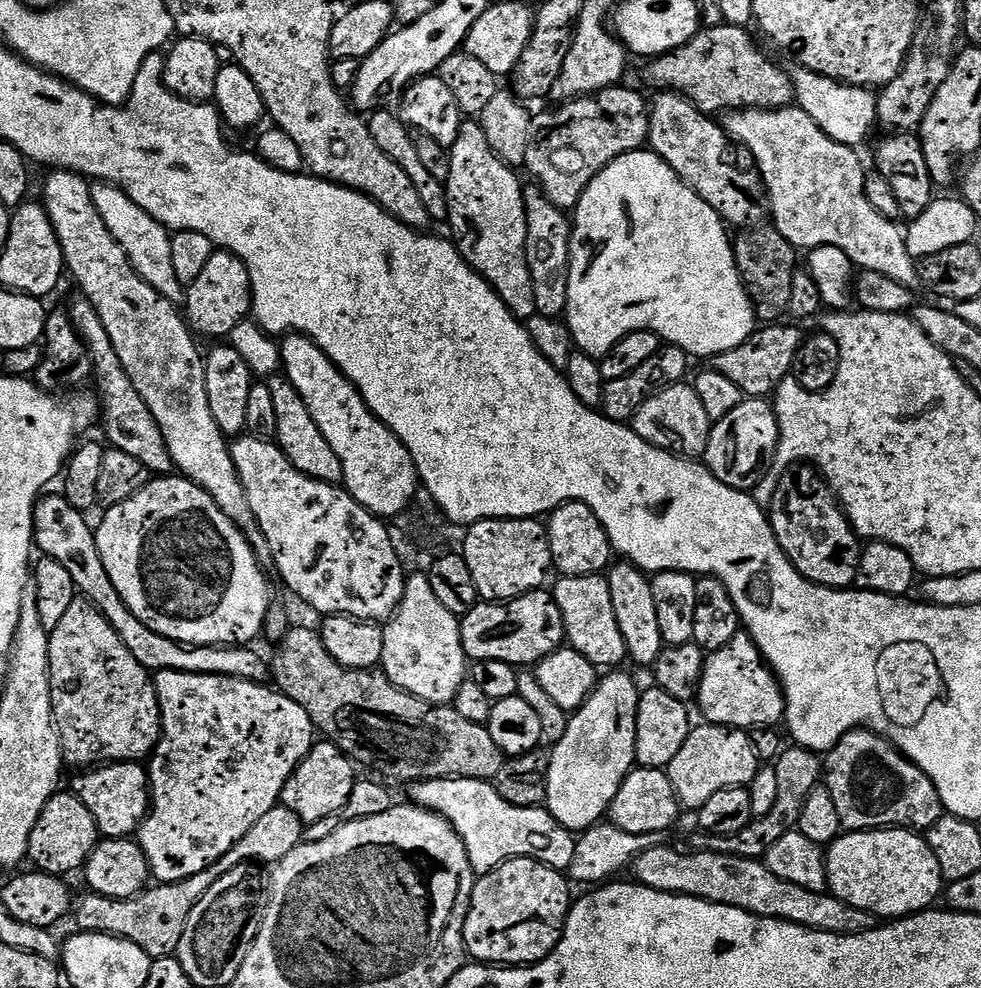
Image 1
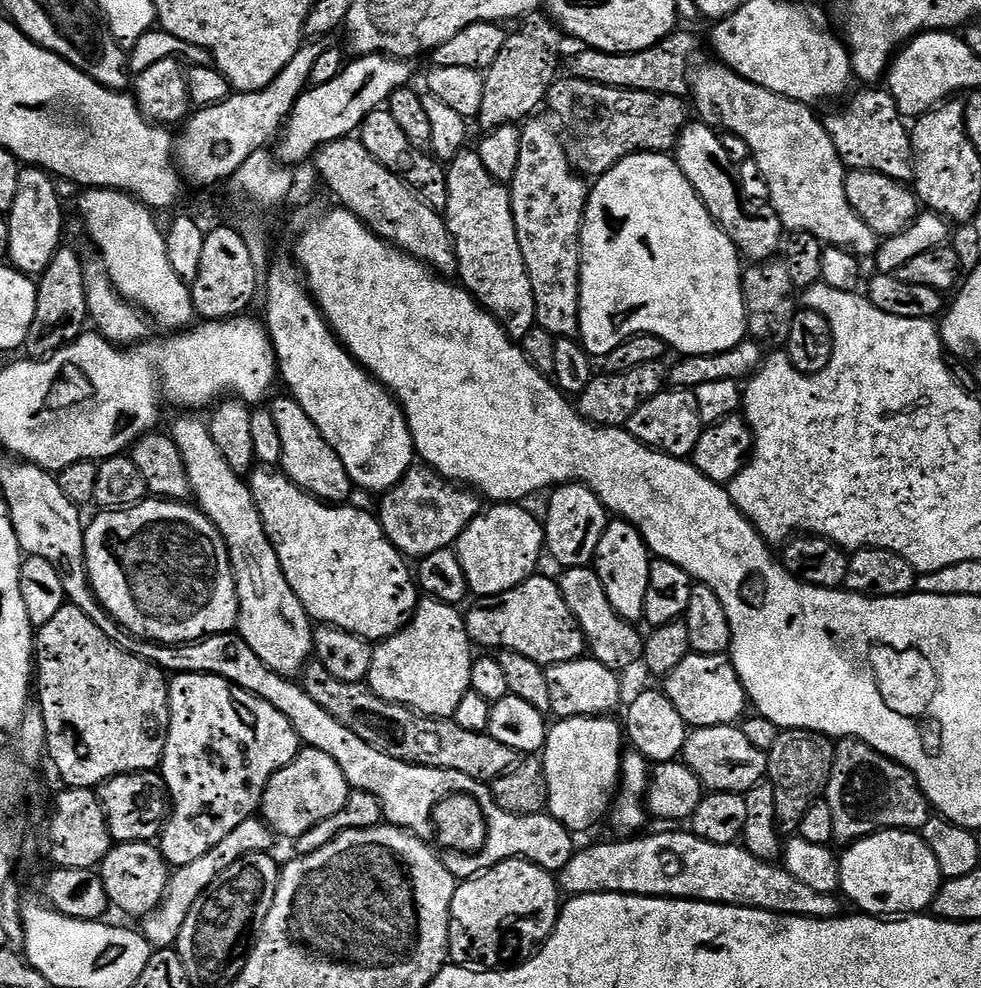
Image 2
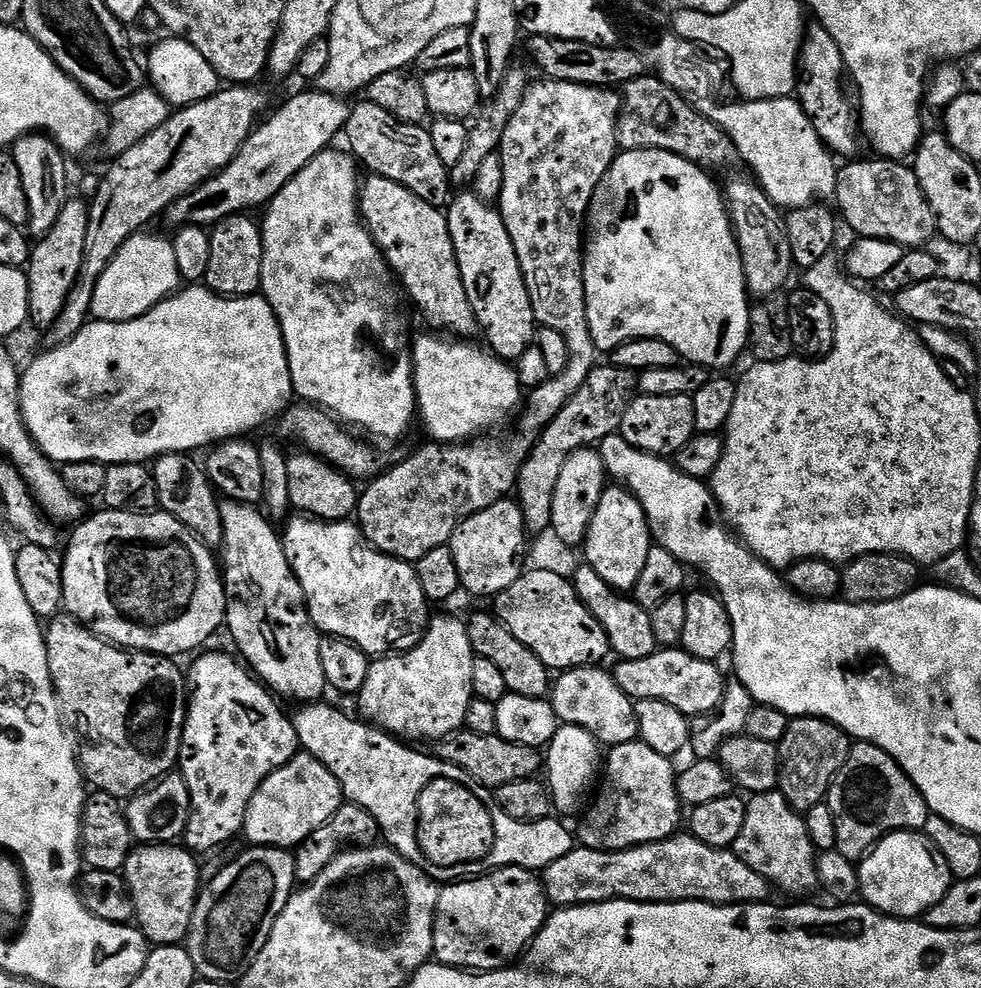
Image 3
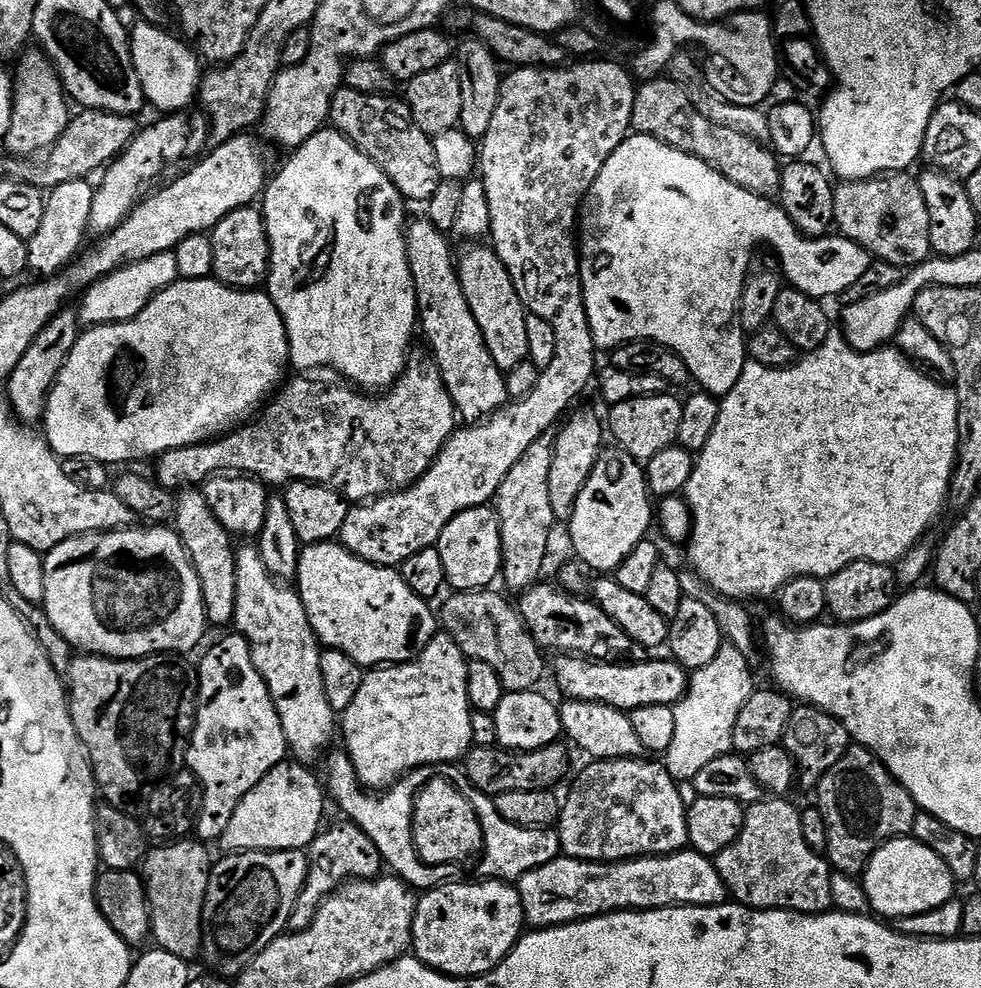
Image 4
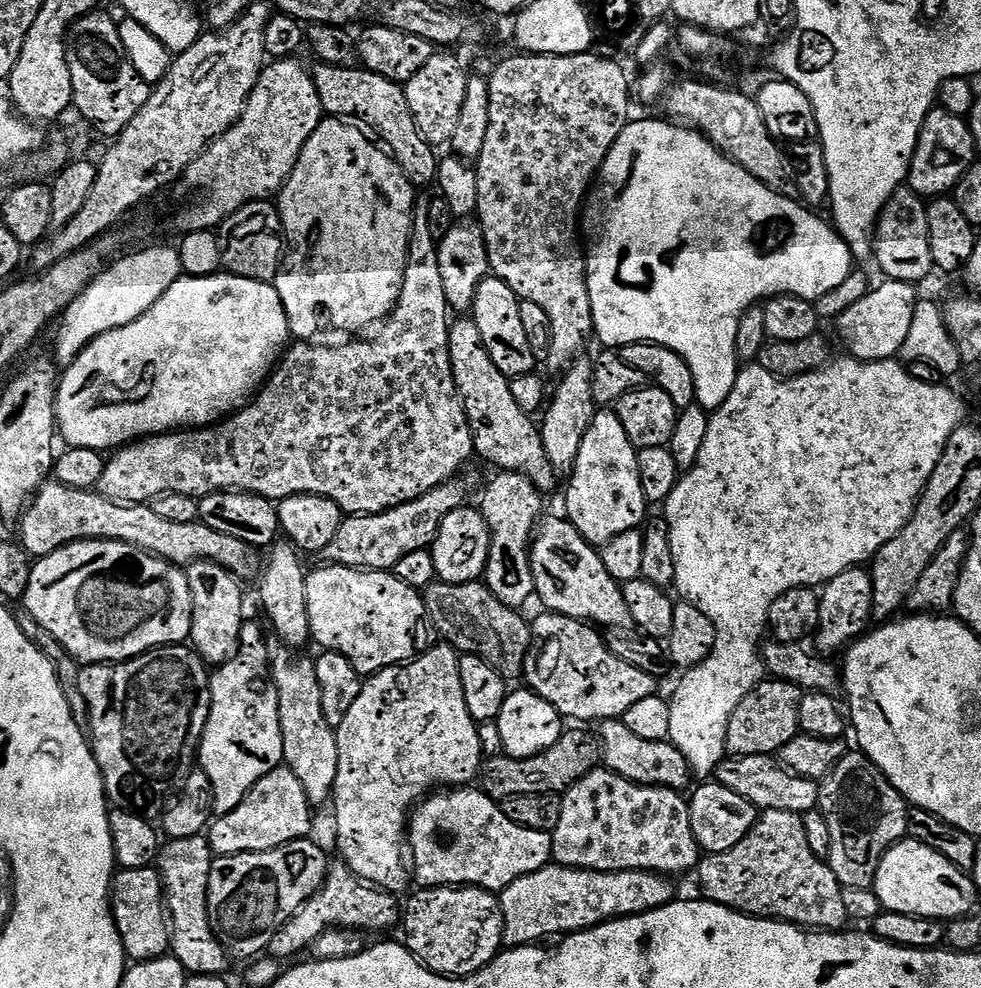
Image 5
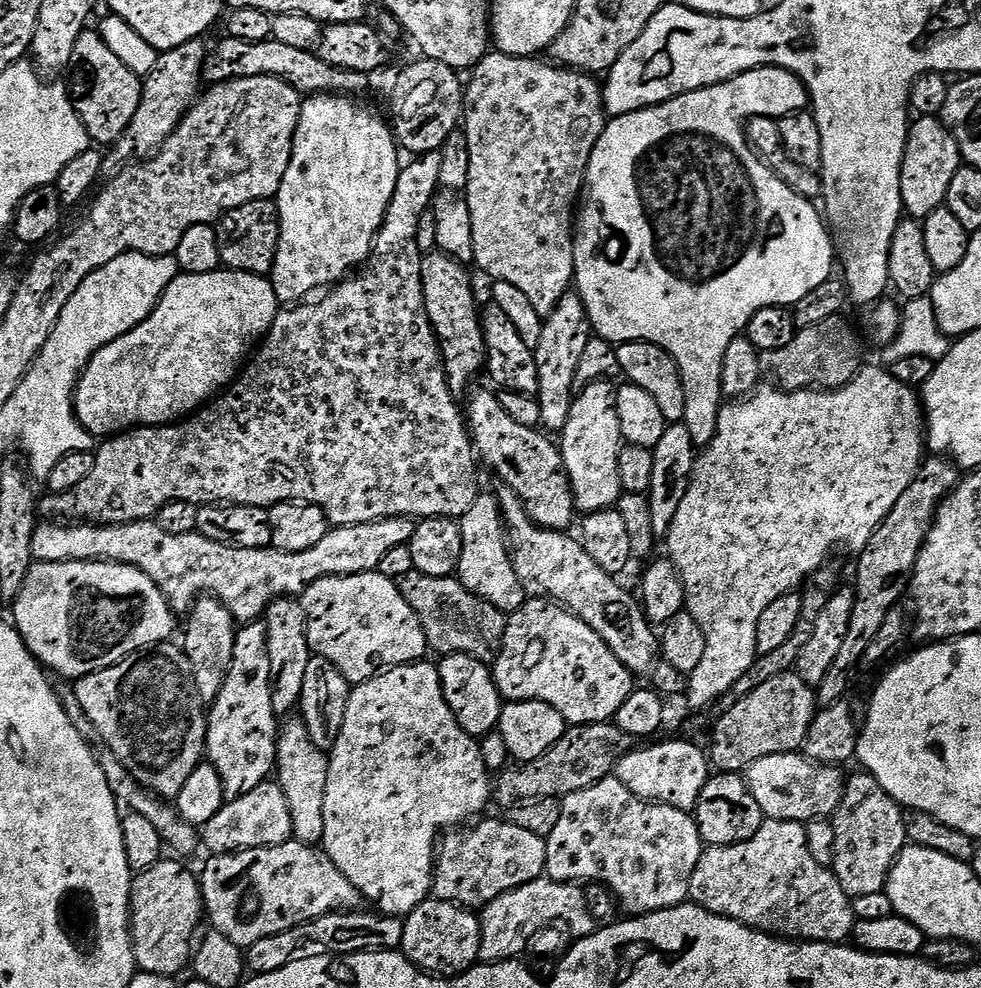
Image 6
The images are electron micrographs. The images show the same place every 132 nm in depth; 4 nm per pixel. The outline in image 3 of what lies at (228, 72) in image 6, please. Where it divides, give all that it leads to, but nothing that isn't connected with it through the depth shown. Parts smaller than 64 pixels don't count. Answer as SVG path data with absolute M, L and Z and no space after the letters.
M364 98L361 104L351 105L342 136L348 139L347 151L363 167L365 164L371 175L388 178L390 182L408 188L422 198L422 202L430 202L435 208L443 209L449 203L450 170L438 154L434 154L432 133L427 127L402 122L394 118L394 114L382 110L382 106L374 106Z

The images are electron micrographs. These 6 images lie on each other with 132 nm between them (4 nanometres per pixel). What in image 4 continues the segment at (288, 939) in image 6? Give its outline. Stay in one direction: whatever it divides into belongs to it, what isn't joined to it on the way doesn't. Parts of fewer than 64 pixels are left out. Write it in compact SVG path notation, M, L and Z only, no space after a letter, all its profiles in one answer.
M351 822L336 824L333 828L325 827L314 838L314 842L308 845L306 855L308 857L308 877L298 894L298 902L294 902L294 910L290 910L288 919L288 932L301 932L306 930L314 922L318 910L325 900L349 880L375 880L381 875L385 867L384 858L380 856L378 846L358 825Z

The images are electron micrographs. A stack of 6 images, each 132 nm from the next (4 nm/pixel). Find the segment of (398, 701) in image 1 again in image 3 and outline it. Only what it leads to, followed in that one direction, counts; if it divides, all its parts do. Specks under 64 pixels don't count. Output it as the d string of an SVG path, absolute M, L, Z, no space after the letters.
M467 730L452 732L448 736L435 741L434 755L437 760L445 760L448 764L458 766L469 781L475 782L481 789L495 790L510 782L531 780L542 768L541 749L522 746L514 742L506 742L501 736L483 736Z

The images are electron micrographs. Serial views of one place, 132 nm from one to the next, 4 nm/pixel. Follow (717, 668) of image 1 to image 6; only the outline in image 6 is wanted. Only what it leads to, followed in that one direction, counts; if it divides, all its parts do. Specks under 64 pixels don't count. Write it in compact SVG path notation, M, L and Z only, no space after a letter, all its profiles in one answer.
M528 598L517 612L511 613L507 617L504 625L504 637L502 638L502 646L496 653L494 663L491 665L492 677L496 679L496 685L500 691L501 697L505 701L513 700L537 700L538 702L546 702L550 706L554 706L554 710L558 710L558 714L562 714L562 718L572 726L577 724L606 724L615 717L616 711L620 709L626 702L626 698L630 698L630 694L634 691L634 673L626 667L624 663L618 659L610 650L610 646L606 646L606 642L594 630L590 630L590 626L586 626L586 622L582 622L579 616L573 612L569 612L567 608L547 599L547 598Z

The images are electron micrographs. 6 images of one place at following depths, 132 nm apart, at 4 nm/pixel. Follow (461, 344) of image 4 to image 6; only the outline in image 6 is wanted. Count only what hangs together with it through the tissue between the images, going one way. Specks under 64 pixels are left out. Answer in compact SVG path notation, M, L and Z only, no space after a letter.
M495 391L474 392L467 397L466 423L475 451L483 459L485 456L492 460L497 474L501 476L499 479L516 491L516 497L528 509L528 517L539 528L548 528L552 532L568 532L572 519L578 516L578 509L559 447L553 441L551 444L543 431L522 426L522 422L514 422L514 418L506 414Z

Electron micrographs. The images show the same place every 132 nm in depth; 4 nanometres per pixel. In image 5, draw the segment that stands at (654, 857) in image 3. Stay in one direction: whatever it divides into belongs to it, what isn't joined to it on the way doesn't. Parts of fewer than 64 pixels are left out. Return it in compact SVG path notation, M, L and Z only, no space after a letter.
M555 862L549 863L548 867L534 874L518 878L518 882L499 893L500 909L504 915L504 944L508 948L523 948L543 941L540 940L543 936L559 937L607 924L621 916L641 916L643 912L652 912L677 899L678 892L672 884L675 883L659 872L591 872L585 868L566 868Z

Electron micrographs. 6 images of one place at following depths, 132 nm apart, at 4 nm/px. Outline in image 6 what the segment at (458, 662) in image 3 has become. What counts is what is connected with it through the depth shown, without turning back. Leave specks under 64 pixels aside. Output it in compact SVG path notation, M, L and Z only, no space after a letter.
M428 663L400 664L397 668L381 671L368 680L363 680L360 684L355 685L348 693L346 718L342 718L342 734L338 734L338 742L334 742L331 752L328 753L326 802L322 806L322 822L324 823L322 847L324 853L331 858L334 866L338 866L338 870L342 870L342 874L346 874L346 878L350 878L350 882L363 894L365 901L369 905L377 904L377 906L372 906L379 909L385 916L407 918L423 900L432 896L434 861L438 851L438 841L442 834L479 817L481 815L479 812L487 806L488 800L490 804L494 796L493 781L490 779L486 762L482 762L480 740L466 734L466 730L462 730L462 726L458 726L458 718L454 718L444 697L440 669L435 663Z

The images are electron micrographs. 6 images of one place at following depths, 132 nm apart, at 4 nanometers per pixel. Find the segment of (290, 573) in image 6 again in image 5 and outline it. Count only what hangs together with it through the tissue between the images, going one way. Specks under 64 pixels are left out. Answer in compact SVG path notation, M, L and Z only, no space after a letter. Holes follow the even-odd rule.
M459 479L430 490L417 500L406 502L397 508L379 512L373 516L349 515L334 534L334 542L323 550L323 559L332 566L363 568L365 570L392 570L396 563L414 550L428 548L436 539L442 526L442 518L454 510L465 507L464 488ZM55 482L45 483L32 498L32 503L24 509L24 515L18 521L20 527L19 543L22 545L29 557L39 558L49 556L54 550L64 548L76 540L117 540L123 544L129 544L140 548L152 556L161 556L177 566L187 566L196 560L209 560L218 566L222 566L228 572L232 572L238 578L244 576L255 577L262 568L262 556L252 545L242 542L238 538L230 538L230 534L218 534L218 530L210 530L210 526L202 523L191 524L190 522L166 522L148 504L115 504L101 496L99 491L74 490L65 484Z

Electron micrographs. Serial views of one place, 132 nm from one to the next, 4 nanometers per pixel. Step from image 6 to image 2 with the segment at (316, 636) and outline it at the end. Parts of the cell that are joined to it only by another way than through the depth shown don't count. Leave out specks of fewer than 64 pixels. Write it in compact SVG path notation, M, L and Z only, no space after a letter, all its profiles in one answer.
M260 466L251 473L250 487L252 497L260 511L260 517L264 523L266 534L270 538L270 542L274 546L274 550L278 554L278 562L282 566L282 570L286 574L286 578L290 582L290 586L294 590L294 594L298 594L298 598L302 602L302 606L307 610L309 617L313 621L321 624L332 624L335 628L341 628L347 632L353 632L355 636L362 636L369 642L379 642L388 639L402 631L405 626L412 620L416 614L416 606L418 603L418 584L414 579L414 572L408 569L409 561L400 555L392 543L388 541L388 535L385 534L379 519L375 515L372 516L368 512L363 512L360 508L348 508L352 506L341 506L339 504L326 504L316 496L303 492L300 487L293 482L289 476L284 475L283 471L273 470L268 466Z

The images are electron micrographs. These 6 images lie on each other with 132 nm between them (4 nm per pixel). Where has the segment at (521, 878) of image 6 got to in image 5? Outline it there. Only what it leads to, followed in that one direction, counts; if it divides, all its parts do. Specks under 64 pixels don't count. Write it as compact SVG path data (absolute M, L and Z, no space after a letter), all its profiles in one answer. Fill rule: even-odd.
M456 786L451 790L440 790L421 800L411 813L410 823L406 828L406 844L410 849L410 868L414 873L415 883L417 880L417 885L426 888L471 886L499 894L506 886L518 882L518 878L548 867L552 860L552 833L518 826L513 820L506 818L503 807L497 801L489 798L476 786ZM436 830L444 830L440 834L442 846L448 848L444 852L436 844L436 838L432 838Z

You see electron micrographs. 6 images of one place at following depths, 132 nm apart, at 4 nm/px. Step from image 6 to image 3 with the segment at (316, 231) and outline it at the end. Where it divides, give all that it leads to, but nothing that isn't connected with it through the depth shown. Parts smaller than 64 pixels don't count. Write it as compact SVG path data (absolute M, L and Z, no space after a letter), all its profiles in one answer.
M332 151L319 152L313 160L306 162L306 166L302 166L302 170L298 170L298 174L294 174L294 178L290 178L290 182L286 182L286 186L282 186L282 190L278 190L276 197L266 205L260 230L262 234L260 292L264 299L270 302L284 335L293 393L301 401L331 414L337 421L343 422L345 425L353 424L353 426L348 425L353 429L361 428L362 431L369 432L370 435L377 436L380 440L396 440L399 436L407 434L408 427L411 426L412 420L414 424L414 417L418 412L416 383L412 377L410 336L408 340L408 332L404 329L404 320L400 317L399 310L396 309L396 296L392 293L393 281L390 279L390 268L380 253L380 247L372 240L372 235L368 233L367 228L364 227L364 221L360 219L358 205L362 180L361 177L356 177L357 161L347 151Z

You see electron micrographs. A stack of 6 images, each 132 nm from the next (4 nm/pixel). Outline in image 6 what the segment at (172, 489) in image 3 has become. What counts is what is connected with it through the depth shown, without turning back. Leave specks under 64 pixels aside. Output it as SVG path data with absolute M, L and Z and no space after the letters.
M211 594L201 596L192 605L187 620L188 625L184 628L182 647L190 658L190 666L194 674L194 686L198 686L198 694L204 700L205 705L210 706L218 698L218 694L230 674L238 622L230 614L228 607Z

